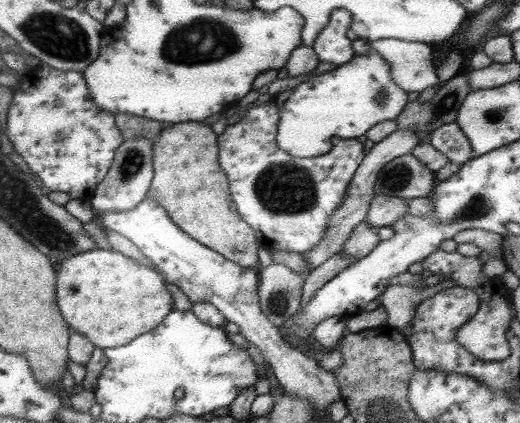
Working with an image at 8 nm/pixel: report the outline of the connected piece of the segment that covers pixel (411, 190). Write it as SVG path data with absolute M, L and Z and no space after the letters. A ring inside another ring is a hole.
M413 153L398 156L379 171L375 193L402 199L429 197L437 180L435 173Z

